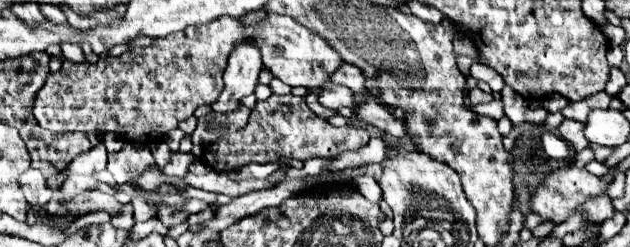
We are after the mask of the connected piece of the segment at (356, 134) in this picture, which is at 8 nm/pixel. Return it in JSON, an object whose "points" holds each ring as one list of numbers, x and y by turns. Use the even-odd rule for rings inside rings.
{"points":[[272,94,268,100,258,100,248,124,244,128,240,128,234,134,226,134,222,136,222,143,219,140,209,147,210,151,218,151,218,166,222,166,222,172,230,172,230,170,238,170,246,164,268,164,274,162,278,156,292,156,298,160,306,160,306,158,314,158,314,156,338,156,346,150,355,150,368,143,370,135,368,132,359,126,347,126,347,128,336,128,332,124,328,124,328,120,318,118,304,102,304,98,294,98,292,94,288,96,276,96]]}

